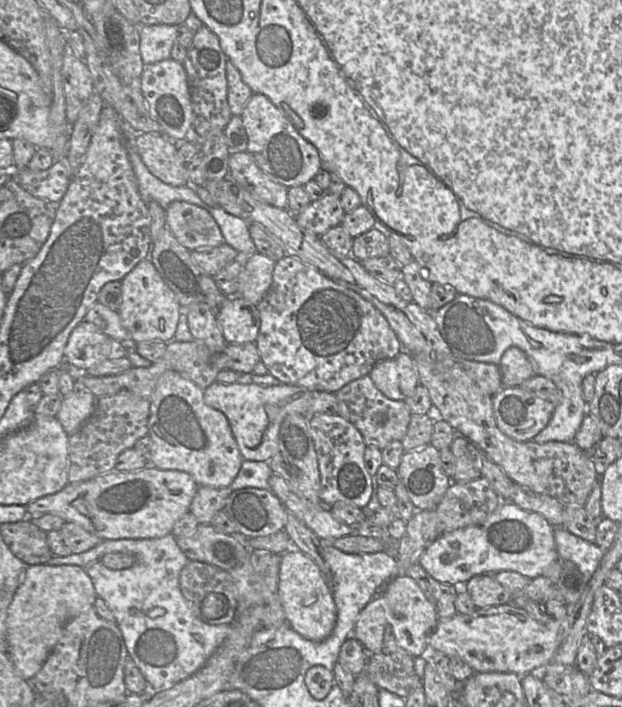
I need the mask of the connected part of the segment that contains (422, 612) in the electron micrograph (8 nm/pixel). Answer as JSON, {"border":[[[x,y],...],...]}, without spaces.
{"border":[[[394,576],[384,587],[384,591],[376,595],[360,612],[353,630],[353,636],[363,645],[368,653],[378,653],[383,646],[385,629],[391,625],[398,646],[406,650],[414,658],[419,657],[429,646],[428,634],[436,627],[439,618],[434,606],[428,601],[416,581],[407,576]]]}

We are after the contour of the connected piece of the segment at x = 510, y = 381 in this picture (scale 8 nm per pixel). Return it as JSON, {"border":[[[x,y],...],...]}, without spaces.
{"border":[[[518,347],[508,348],[500,364],[503,387],[516,387],[535,375],[535,367],[528,355]]]}

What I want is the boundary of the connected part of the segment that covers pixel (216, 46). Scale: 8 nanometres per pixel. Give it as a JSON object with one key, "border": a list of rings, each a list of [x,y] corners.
{"border":[[[202,25],[187,47],[187,54],[182,62],[188,80],[188,87],[193,109],[193,128],[205,137],[212,129],[225,129],[232,113],[228,104],[228,83],[226,76],[227,56],[223,52],[218,36],[207,26]]]}

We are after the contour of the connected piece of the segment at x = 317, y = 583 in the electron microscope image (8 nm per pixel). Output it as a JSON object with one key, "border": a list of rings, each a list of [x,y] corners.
{"border":[[[291,549],[281,555],[278,594],[287,624],[294,631],[315,642],[323,641],[331,635],[337,618],[332,589],[318,565],[300,550]]]}

